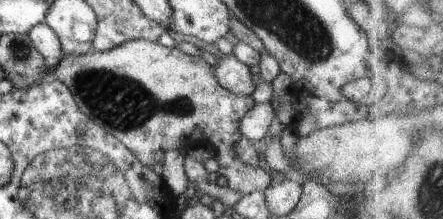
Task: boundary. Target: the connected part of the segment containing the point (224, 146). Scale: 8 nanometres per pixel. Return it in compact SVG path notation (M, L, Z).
M130 40L124 42L121 46L116 46L114 49L104 50L103 52L88 51L83 54L72 55L68 54L64 56L62 53L61 59L57 62L57 65L51 68L50 71L53 79L60 80L64 85L68 86L72 97L75 98L75 102L78 104L80 111L87 115L97 126L100 126L104 132L109 133L116 137L117 140L122 142L128 150L130 150L137 158L138 161L144 165L144 167L152 168L156 163L162 163L165 153L168 150L190 150L196 148L200 143L208 145L214 152L214 157L217 159L219 170L217 173L222 175L226 179L226 187L232 191L243 195L252 193L253 191L265 191L272 182L270 175L266 171L262 170L260 166L244 165L242 161L238 160L234 153L235 143L238 142L243 135L239 130L239 123L242 117L246 115L246 112L255 104L252 96L244 97L233 94L231 91L224 89L219 82L215 74L215 67L210 66L201 56L191 56L184 54L178 48L169 48L162 46L158 42L151 42L148 40Z

